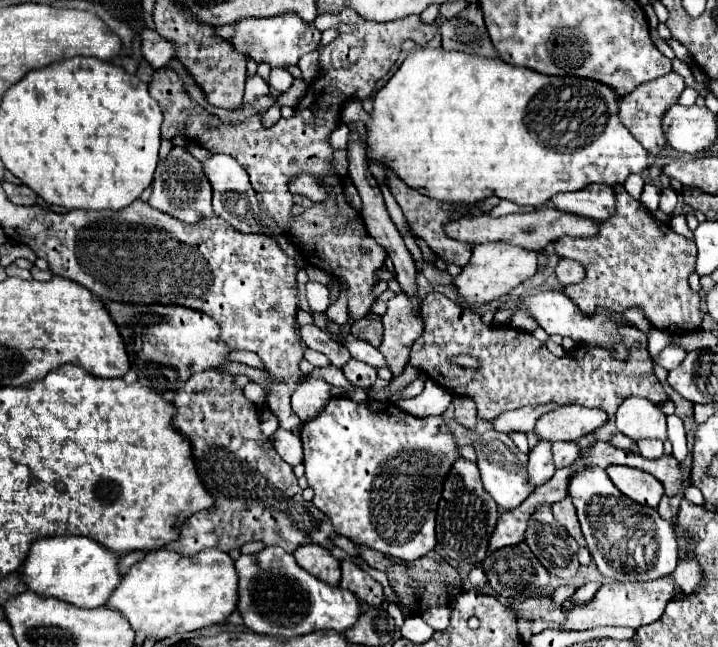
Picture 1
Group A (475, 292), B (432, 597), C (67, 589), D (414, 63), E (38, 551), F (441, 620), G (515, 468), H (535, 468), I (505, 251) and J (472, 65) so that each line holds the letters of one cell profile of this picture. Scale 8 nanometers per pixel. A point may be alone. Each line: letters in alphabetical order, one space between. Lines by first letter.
A I
B
C E
D J
F
G
H

